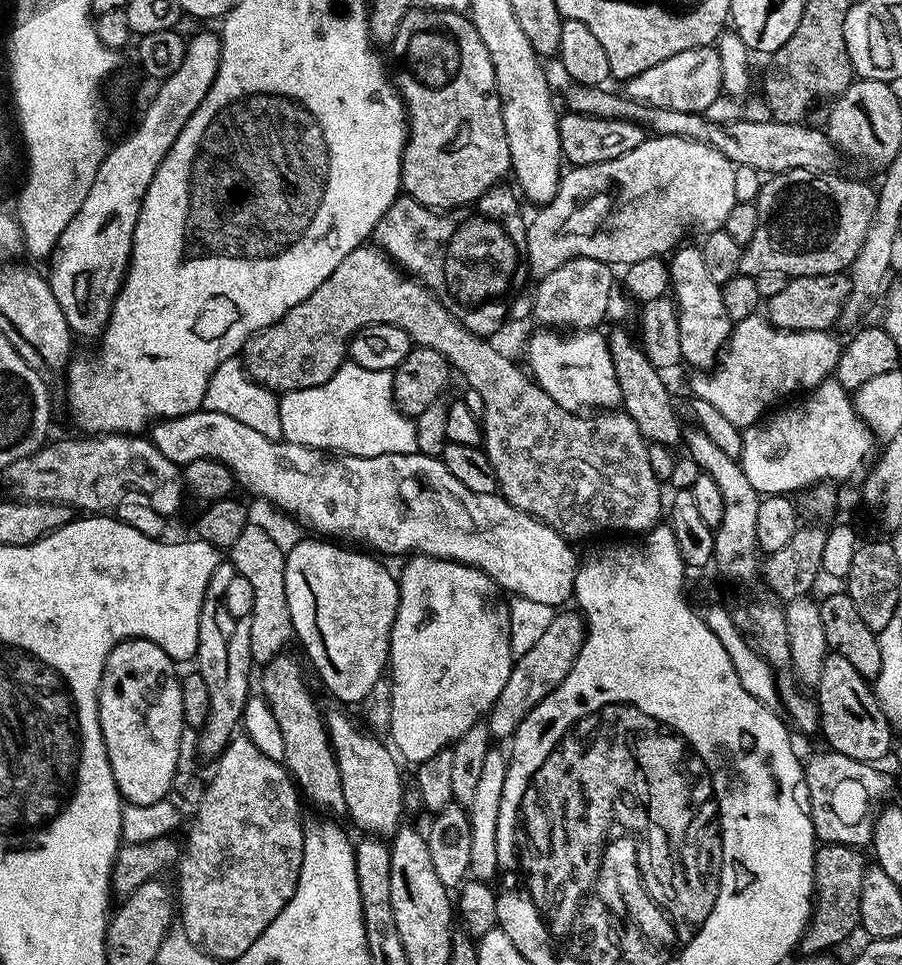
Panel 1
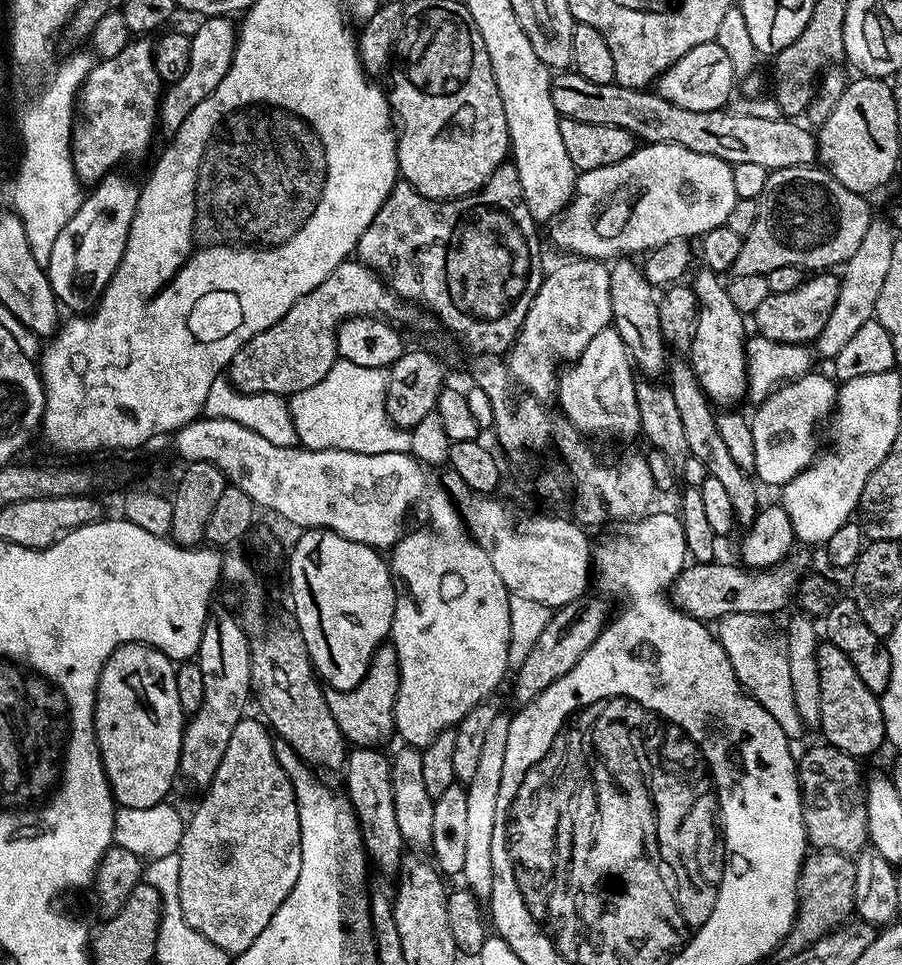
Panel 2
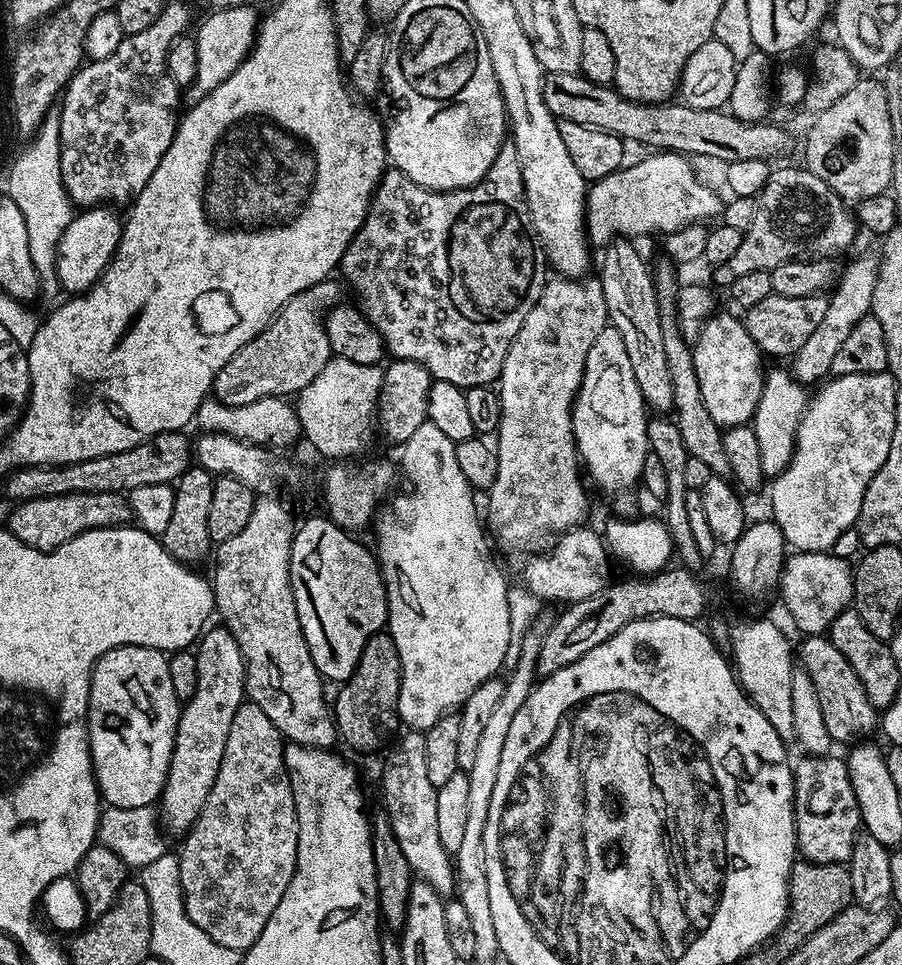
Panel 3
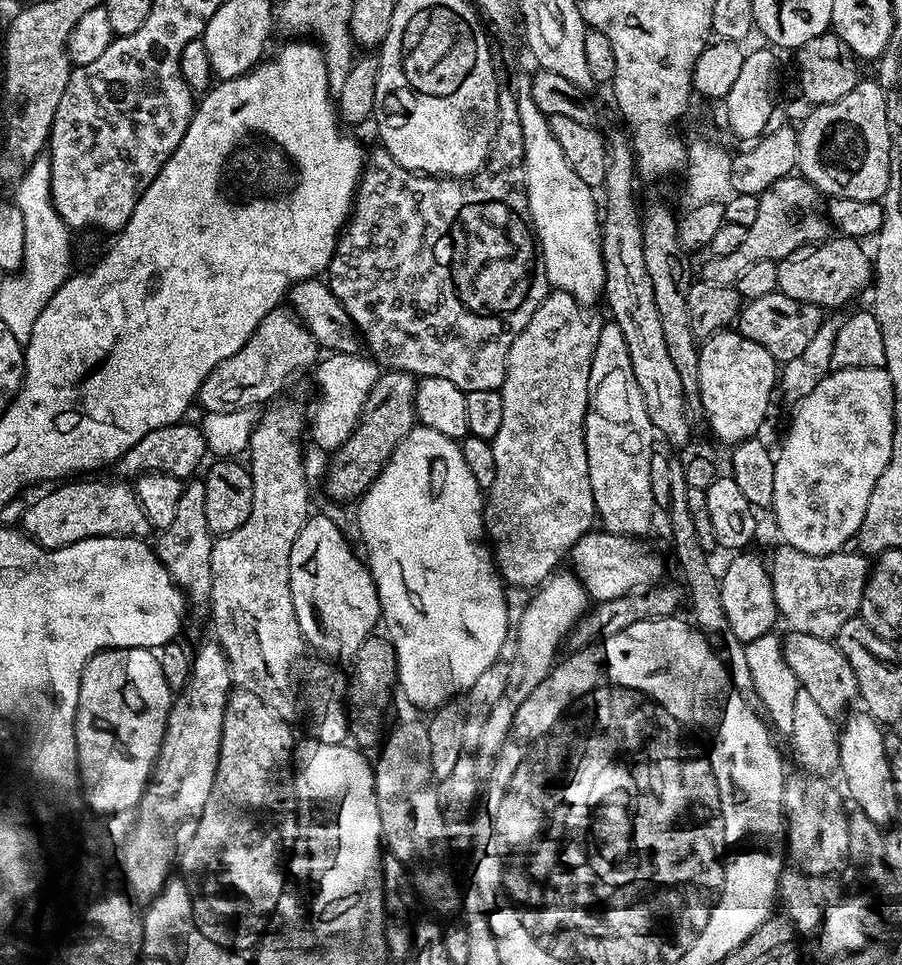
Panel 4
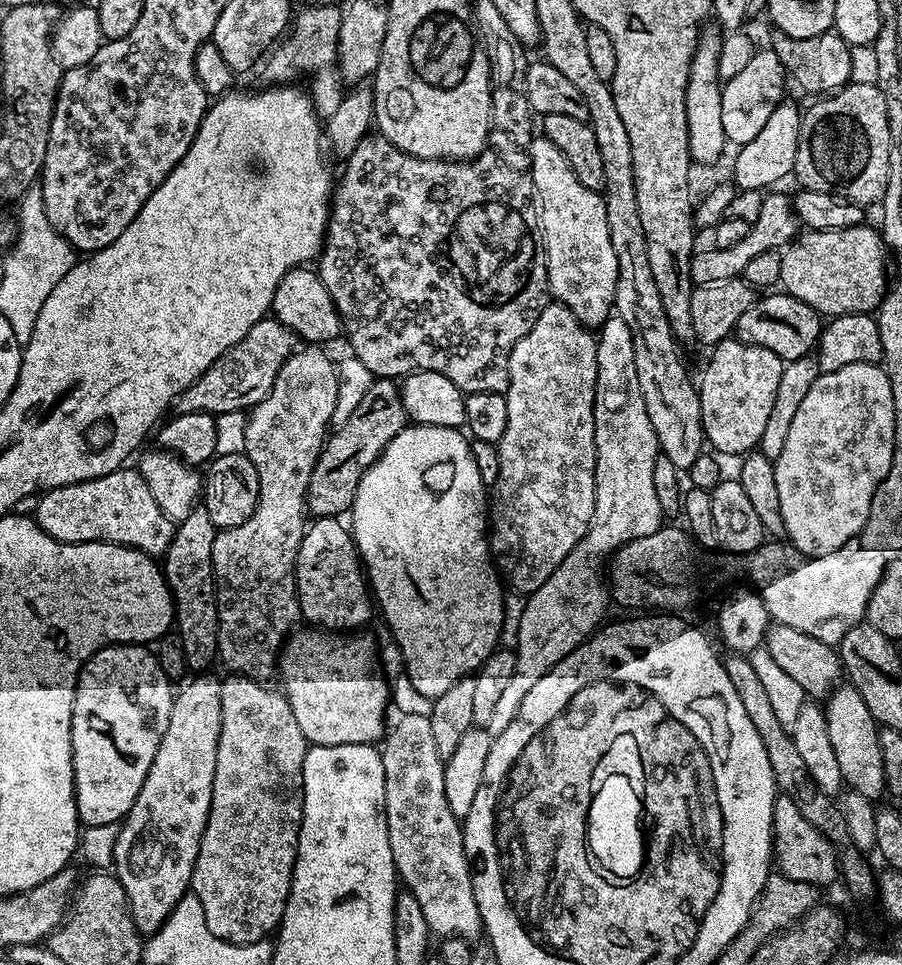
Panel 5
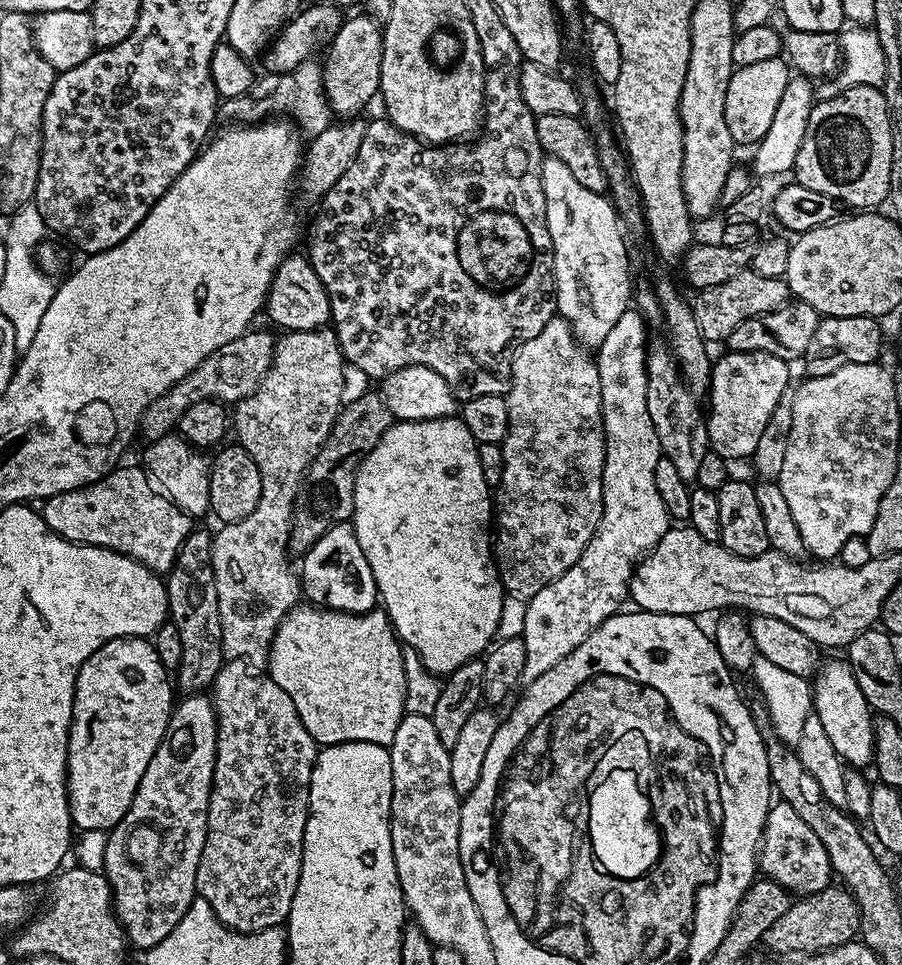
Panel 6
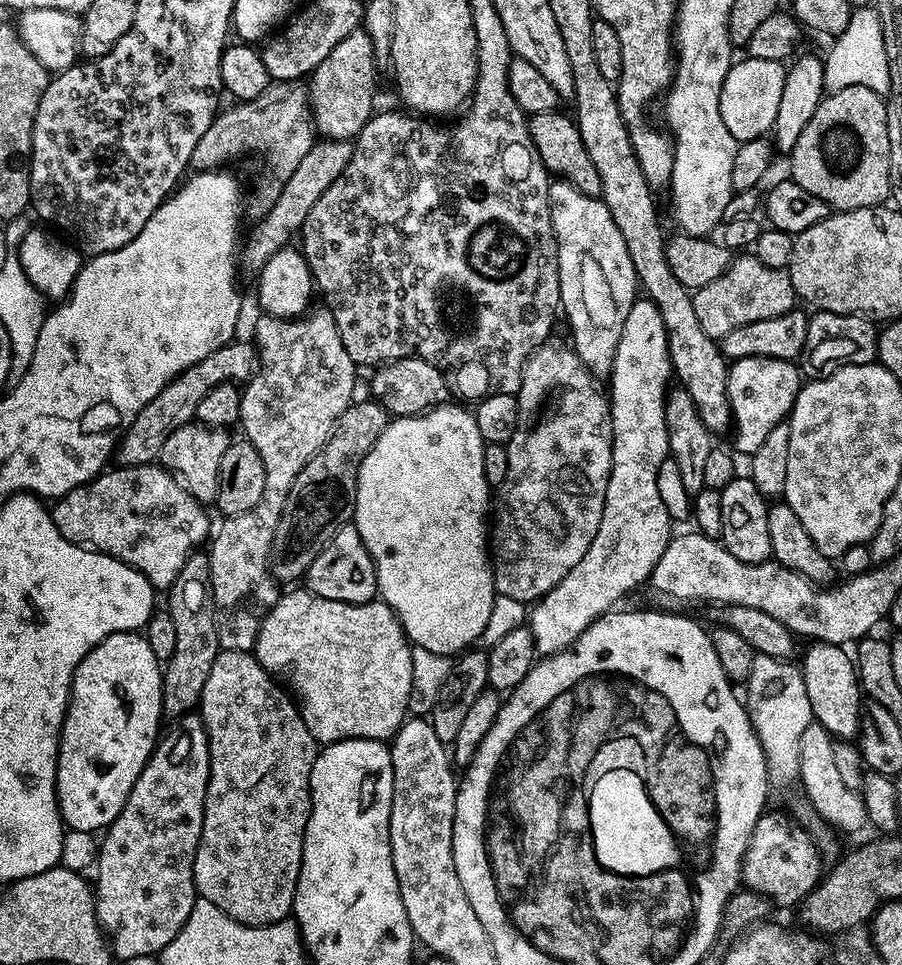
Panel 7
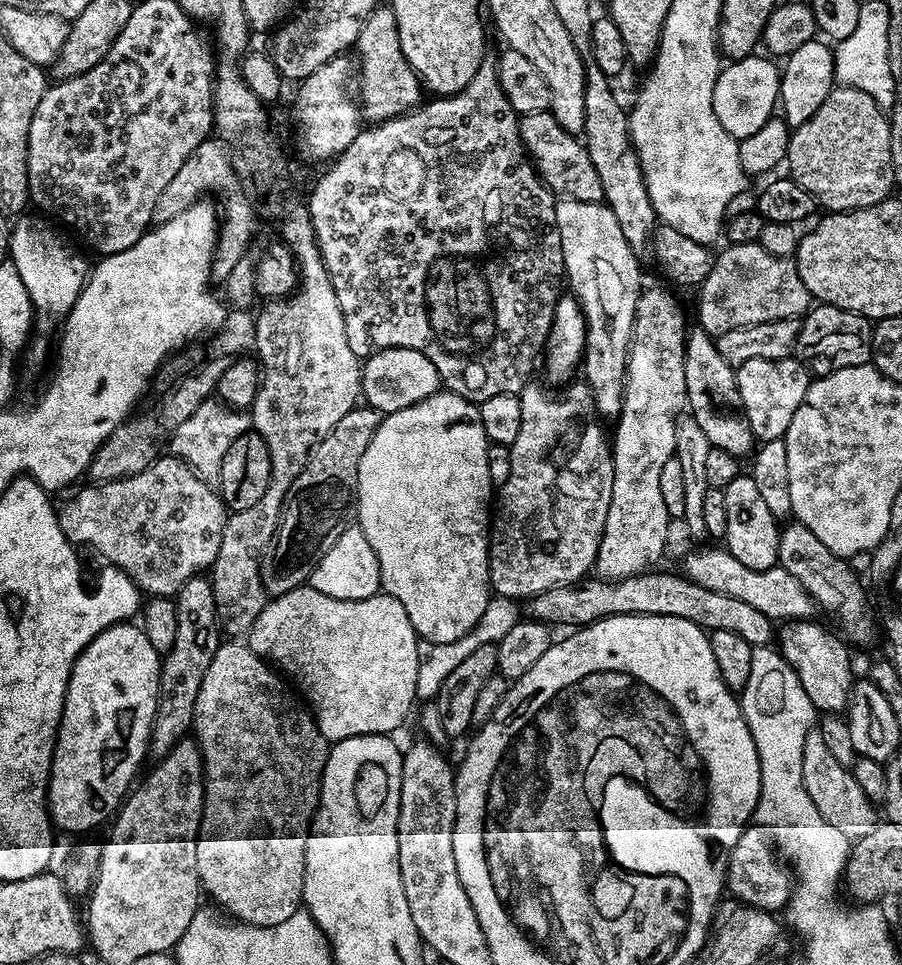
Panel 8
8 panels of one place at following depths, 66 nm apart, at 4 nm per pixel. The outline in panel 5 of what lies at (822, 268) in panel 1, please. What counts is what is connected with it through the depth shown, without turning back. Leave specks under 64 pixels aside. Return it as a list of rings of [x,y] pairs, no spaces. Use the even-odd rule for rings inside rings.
[[[780,192],[774,193],[773,196],[771,194],[765,195],[762,202],[762,214],[758,218],[758,222],[751,224],[746,238],[742,238],[742,242],[738,242],[738,246],[726,246],[725,248],[708,246],[705,252],[697,251],[693,255],[690,266],[693,285],[717,284],[723,280],[735,280],[743,277],[747,264],[757,254],[783,249],[791,244],[797,235],[798,221],[796,212],[792,208],[791,199],[787,195],[784,197]]]

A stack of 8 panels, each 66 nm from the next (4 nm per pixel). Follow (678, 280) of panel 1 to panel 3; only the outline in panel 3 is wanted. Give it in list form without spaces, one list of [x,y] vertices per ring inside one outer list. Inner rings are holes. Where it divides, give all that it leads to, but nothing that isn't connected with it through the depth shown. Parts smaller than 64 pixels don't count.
[[[723,310],[717,311],[704,323],[704,329],[692,344],[692,353],[694,370],[698,370],[702,402],[706,402],[710,418],[714,418],[714,422],[722,430],[749,423],[756,415],[762,398],[766,360],[754,338],[750,338],[743,319]]]

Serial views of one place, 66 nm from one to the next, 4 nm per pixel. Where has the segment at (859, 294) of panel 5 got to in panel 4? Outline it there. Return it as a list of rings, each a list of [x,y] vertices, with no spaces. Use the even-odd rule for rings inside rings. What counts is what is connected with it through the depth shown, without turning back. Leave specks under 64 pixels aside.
[[[836,234],[827,240],[820,241],[818,244],[794,250],[794,254],[778,261],[778,290],[782,294],[786,294],[786,298],[794,298],[798,302],[806,302],[807,304],[817,304],[822,310],[840,308],[843,304],[850,303],[864,287],[867,289],[874,280],[873,261],[870,259],[869,253],[867,256],[860,249],[860,244],[859,239]]]

